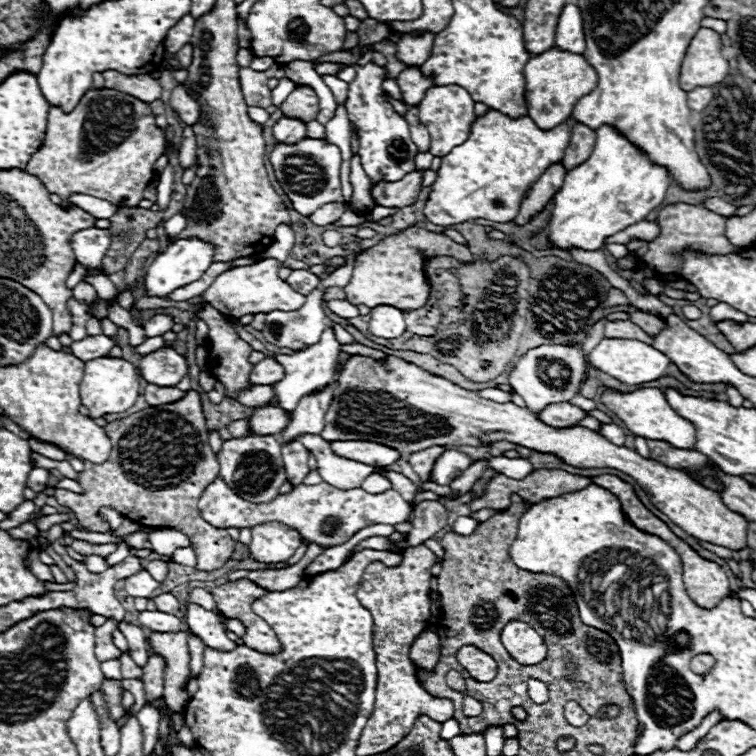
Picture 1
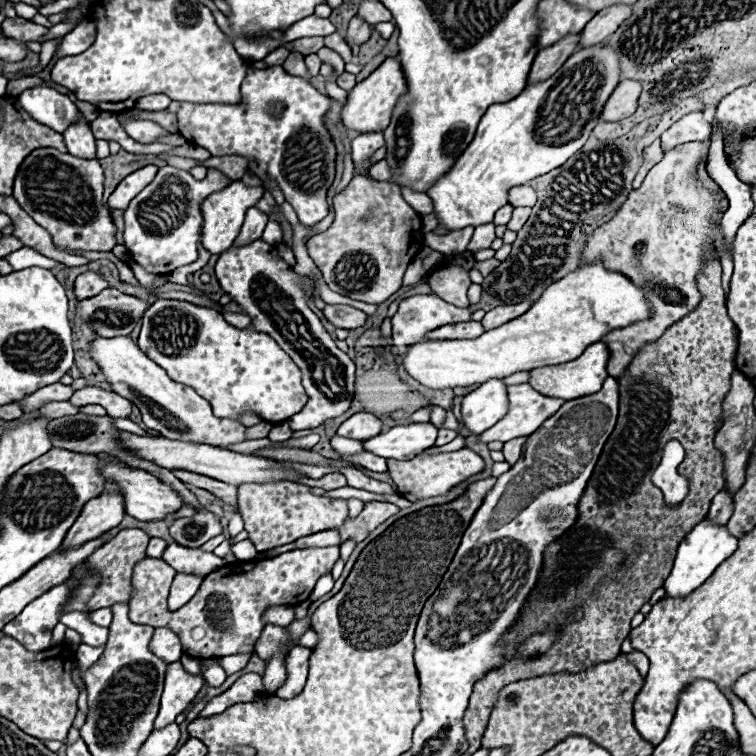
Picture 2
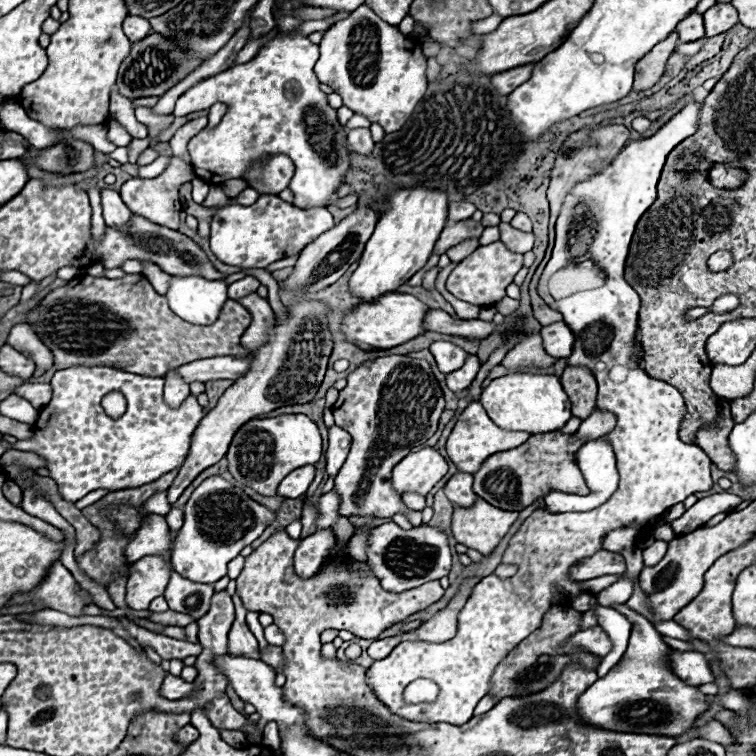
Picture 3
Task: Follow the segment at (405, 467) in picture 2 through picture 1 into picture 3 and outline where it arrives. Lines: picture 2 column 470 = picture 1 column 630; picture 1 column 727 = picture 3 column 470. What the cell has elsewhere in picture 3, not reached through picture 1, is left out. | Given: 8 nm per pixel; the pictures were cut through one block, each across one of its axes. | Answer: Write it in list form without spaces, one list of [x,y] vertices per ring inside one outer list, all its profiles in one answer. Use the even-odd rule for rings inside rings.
[[[478,498],[470,508],[454,506],[452,534],[458,544],[474,548],[480,554],[490,554],[516,518],[518,512],[500,510]]]

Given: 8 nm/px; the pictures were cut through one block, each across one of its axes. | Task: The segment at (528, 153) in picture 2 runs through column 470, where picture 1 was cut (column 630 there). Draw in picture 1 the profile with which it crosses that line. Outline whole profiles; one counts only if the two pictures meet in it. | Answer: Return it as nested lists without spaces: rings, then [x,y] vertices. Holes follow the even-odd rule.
[[[604,124],[596,130],[596,144],[594,144],[592,154],[588,156],[588,160],[566,174],[562,188],[554,196],[556,204],[554,204],[552,220],[544,234],[532,238],[532,244],[536,248],[548,248],[552,244],[562,250],[568,250],[570,246],[578,246],[584,250],[600,250],[604,246],[604,238],[608,238],[636,222],[642,222],[656,206],[660,206],[670,182],[672,182],[672,176],[668,174],[668,170],[664,166],[654,164],[646,152],[642,152],[632,142],[628,142],[614,126]]]

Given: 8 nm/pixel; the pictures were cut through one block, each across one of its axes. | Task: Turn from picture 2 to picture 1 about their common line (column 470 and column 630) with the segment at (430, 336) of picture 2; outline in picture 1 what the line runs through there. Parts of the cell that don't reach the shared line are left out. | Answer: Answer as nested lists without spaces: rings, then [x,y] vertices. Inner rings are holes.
[[[610,320],[604,326],[604,336],[626,336],[626,338],[636,338],[636,340],[644,340],[648,344],[652,344],[652,338],[636,324],[632,324],[630,320]]]

